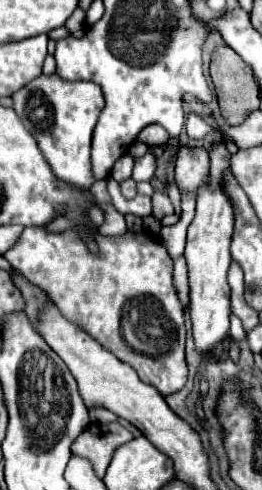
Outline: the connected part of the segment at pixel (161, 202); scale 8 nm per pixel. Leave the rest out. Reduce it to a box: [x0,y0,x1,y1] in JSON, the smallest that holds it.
[152,196,172,218]

